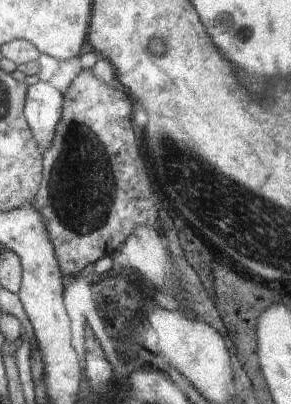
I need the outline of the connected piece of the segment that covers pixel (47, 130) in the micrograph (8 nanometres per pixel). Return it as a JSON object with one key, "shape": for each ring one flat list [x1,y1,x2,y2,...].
{"shape":[[38,81,26,92,25,117,41,152,50,147,62,119,64,95,49,81]]}

